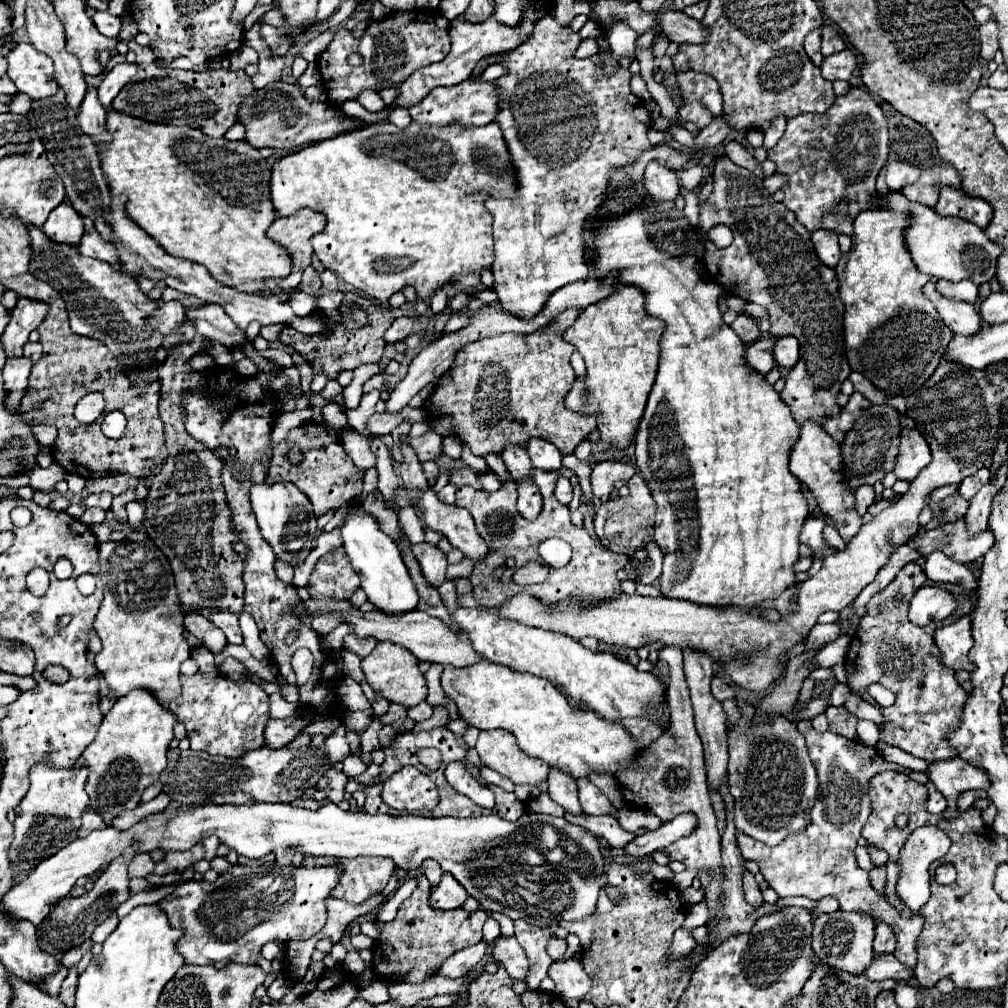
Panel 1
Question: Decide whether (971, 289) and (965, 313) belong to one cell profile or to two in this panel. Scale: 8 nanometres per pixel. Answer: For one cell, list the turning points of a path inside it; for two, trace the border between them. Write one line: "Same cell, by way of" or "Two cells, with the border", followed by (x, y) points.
Two cells, with the border (935, 280), (935, 288), (944, 297), (946, 297), (946, 299), (953, 299), (956, 301), (963, 301), (966, 303), (974, 304)

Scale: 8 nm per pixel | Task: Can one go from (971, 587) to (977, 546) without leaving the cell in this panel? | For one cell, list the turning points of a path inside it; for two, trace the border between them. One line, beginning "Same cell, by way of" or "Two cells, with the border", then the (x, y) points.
Two cells, with the border (923, 560), (930, 553), (939, 551), (950, 557), (952, 561), (970, 565)

